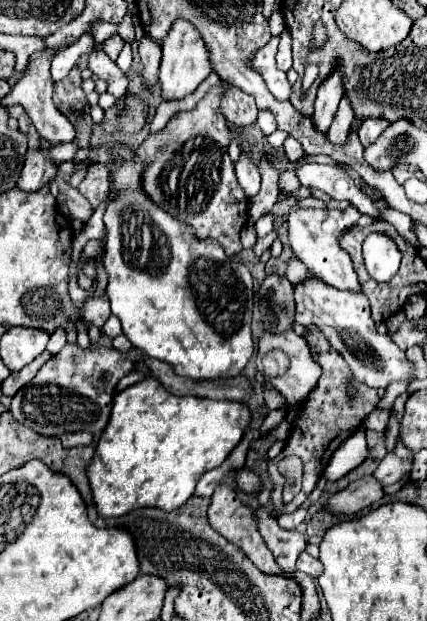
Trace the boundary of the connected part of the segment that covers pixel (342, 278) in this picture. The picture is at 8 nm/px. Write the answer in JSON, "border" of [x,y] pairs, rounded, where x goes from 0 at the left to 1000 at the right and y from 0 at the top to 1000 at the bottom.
{"border":[[[686,333],[672,359],[677,359],[677,388],[691,404],[691,411],[719,427],[728,440],[738,440],[756,456],[794,465],[794,469],[822,469],[845,472],[845,456],[836,449],[836,440],[827,433],[827,424],[817,411],[794,398],[794,378],[803,369],[836,359],[845,343],[831,333],[813,333],[808,340],[766,340],[766,337],[705,337]]]}

